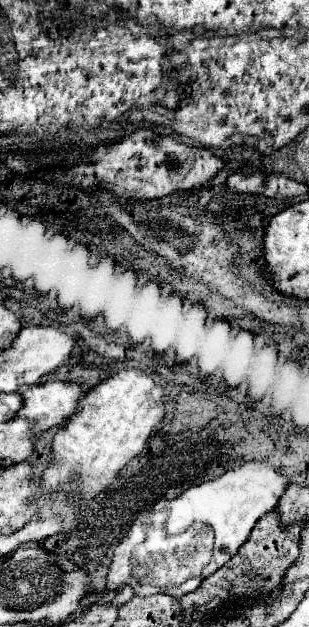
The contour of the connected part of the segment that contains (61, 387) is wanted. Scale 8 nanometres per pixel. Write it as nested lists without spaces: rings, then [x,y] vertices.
[[[46,382],[18,388],[22,396],[22,408],[16,418],[24,418],[34,424],[34,432],[56,428],[62,420],[68,420],[82,400],[84,392],[78,384],[70,382]]]

